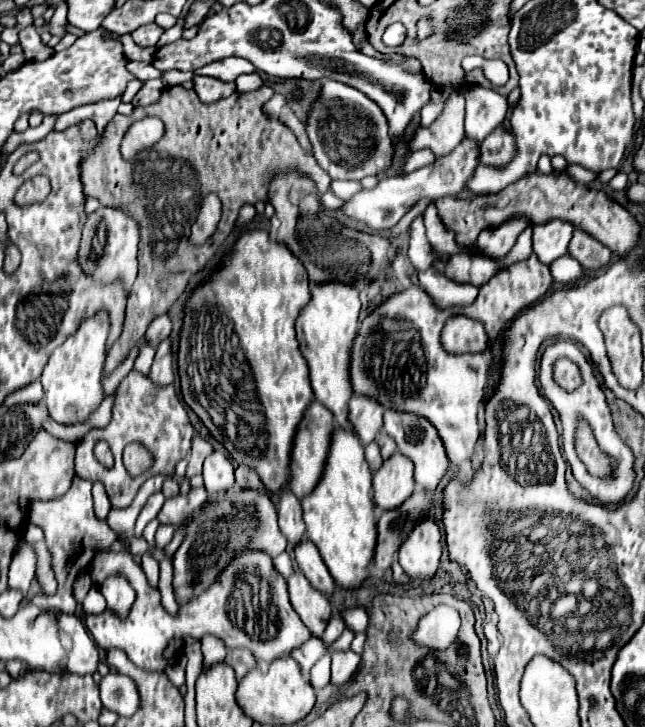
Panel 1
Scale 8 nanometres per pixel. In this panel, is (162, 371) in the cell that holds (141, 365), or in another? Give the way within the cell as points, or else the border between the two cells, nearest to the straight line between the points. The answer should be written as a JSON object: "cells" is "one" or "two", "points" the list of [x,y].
{"cells":"two","points":[[149,374],[157,352],[157,347]]}

